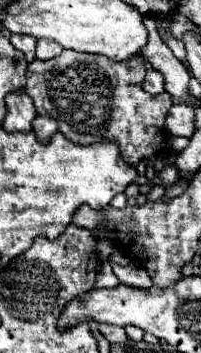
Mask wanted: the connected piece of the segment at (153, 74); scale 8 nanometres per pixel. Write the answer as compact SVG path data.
M146 64L146 78L144 78L144 90L148 90L150 94L160 94L164 92L164 78L160 72L156 72L150 64Z

